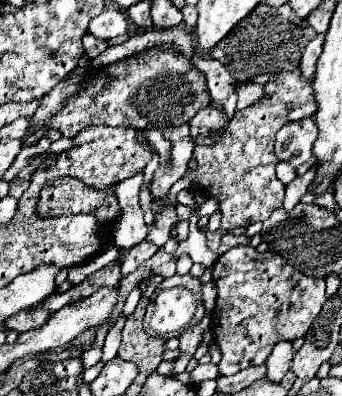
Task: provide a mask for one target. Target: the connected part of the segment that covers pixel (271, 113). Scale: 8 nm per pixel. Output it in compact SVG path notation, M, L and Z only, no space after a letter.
M300 71L276 75L272 83L264 85L264 99L256 103L256 107L234 113L228 131L222 133L216 145L194 147L196 167L188 169L182 179L194 179L194 191L202 191L206 197L218 199L222 229L232 231L236 227L266 221L274 209L282 207L284 185L274 173L278 163L274 155L274 135L280 127L284 127L284 123L306 119L314 111L316 105L312 103L312 81L304 83L304 79L300 79Z

